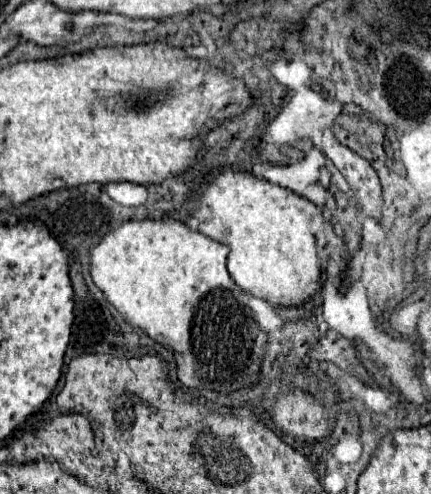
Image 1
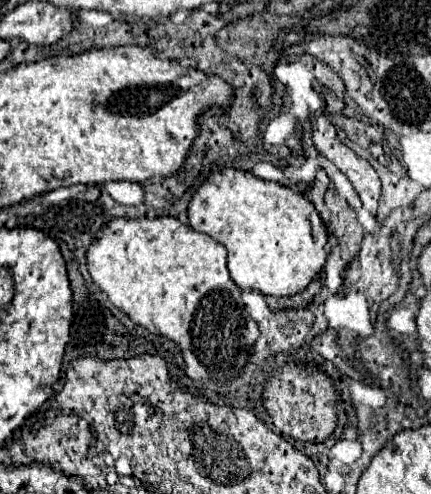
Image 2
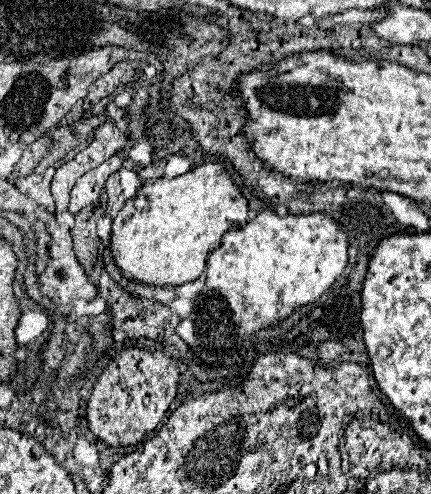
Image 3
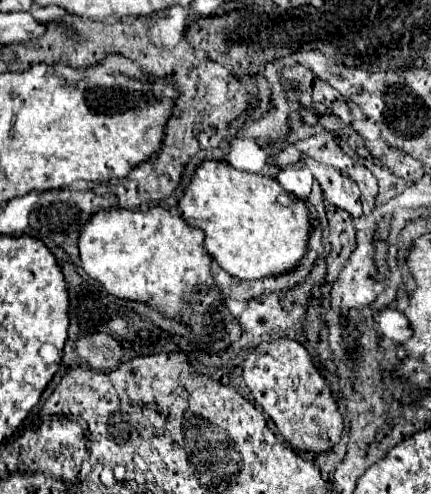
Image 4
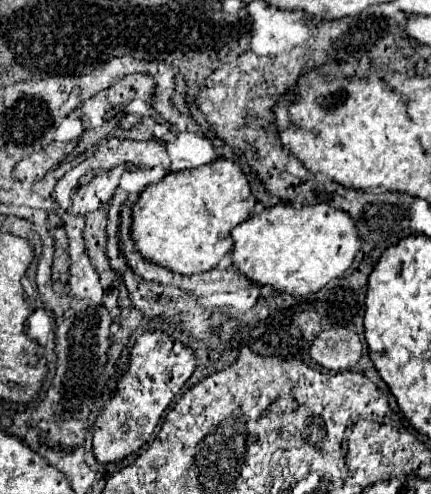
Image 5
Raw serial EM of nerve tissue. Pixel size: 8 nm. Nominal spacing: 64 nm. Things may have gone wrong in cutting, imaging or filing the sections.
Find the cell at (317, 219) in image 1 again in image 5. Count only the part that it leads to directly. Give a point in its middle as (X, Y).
(183, 222)

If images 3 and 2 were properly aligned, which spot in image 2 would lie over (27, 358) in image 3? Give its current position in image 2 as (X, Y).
(403, 358)

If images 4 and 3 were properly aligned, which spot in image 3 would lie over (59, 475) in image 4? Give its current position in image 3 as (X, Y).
(371, 475)

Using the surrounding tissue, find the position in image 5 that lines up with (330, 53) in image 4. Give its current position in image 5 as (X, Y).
(100, 53)

